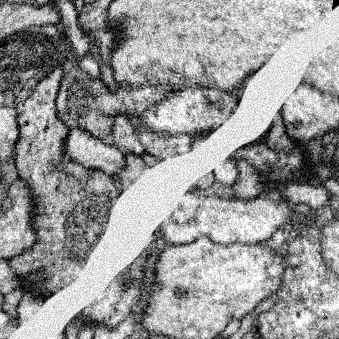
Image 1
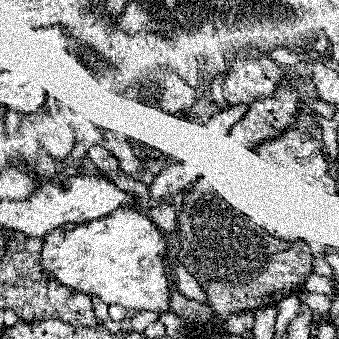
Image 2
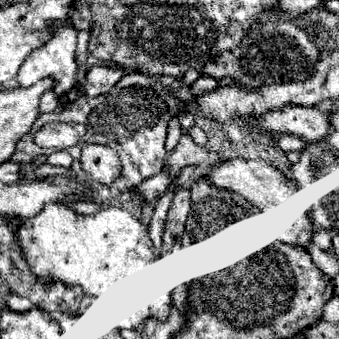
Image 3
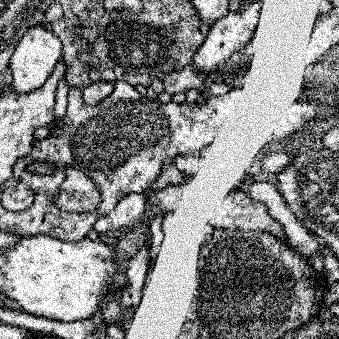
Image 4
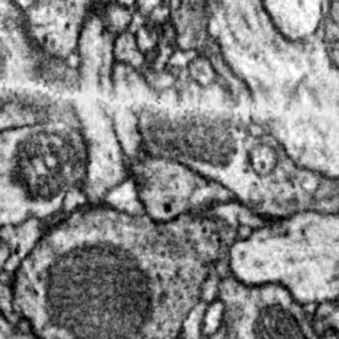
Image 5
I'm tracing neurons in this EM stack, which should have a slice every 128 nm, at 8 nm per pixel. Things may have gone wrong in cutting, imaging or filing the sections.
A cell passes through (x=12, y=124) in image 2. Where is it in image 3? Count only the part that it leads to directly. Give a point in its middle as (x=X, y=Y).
(x=49, y=101)

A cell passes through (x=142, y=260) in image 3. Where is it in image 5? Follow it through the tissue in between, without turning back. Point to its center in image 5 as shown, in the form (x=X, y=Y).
(x=321, y=257)

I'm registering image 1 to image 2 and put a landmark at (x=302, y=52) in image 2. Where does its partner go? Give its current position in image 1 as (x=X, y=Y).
(x=19, y=86)

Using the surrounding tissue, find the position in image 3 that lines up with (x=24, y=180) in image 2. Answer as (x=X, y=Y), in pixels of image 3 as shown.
(x=28, y=160)

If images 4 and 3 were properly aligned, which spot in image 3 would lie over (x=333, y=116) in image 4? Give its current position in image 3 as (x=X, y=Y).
(x=320, y=93)

